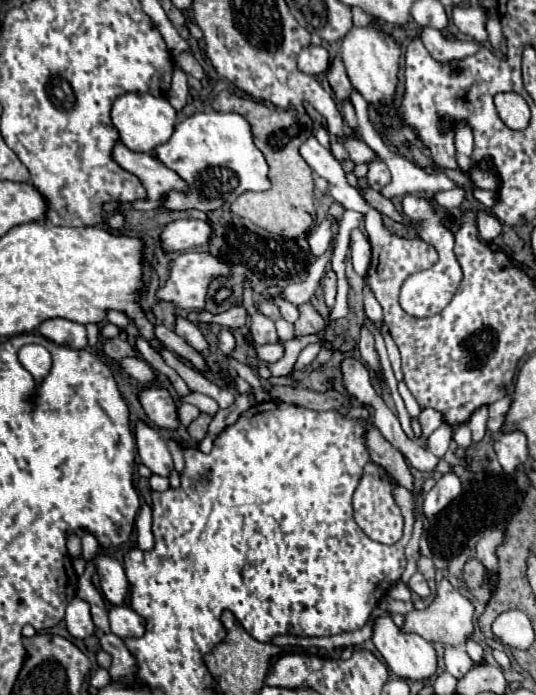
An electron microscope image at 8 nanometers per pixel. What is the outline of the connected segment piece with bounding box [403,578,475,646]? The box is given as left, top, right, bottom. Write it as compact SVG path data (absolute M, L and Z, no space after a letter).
M443 578L437 584L437 596L431 602L431 606L425 608L425 610L413 610L413 612L409 612L405 616L403 630L419 634L419 636L423 636L429 642L443 642L447 646L463 646L473 636L473 616L475 616L473 604L465 596L461 596L449 584L449 580Z

